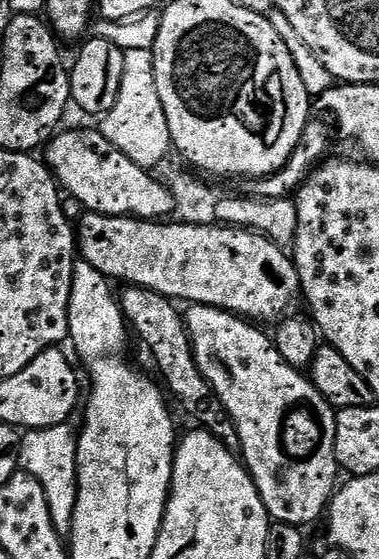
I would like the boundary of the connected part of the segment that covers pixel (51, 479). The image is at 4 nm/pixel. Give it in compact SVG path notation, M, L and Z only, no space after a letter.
M70 422L45 429L27 431L19 441L19 465L32 475L45 489L45 501L49 501L49 517L53 517L53 529L61 537L70 536L73 509L77 505L77 438L76 428Z

